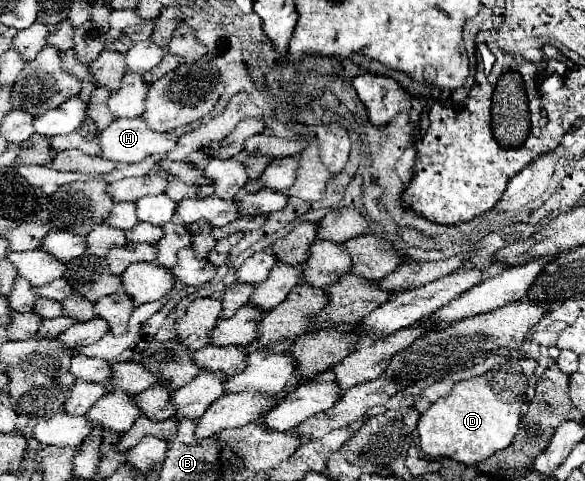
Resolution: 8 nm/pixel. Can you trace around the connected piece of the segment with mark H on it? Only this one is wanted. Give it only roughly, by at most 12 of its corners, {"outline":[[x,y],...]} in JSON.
{"outline":[[117,118],[101,132],[101,156],[141,162],[177,146],[143,118]]}

